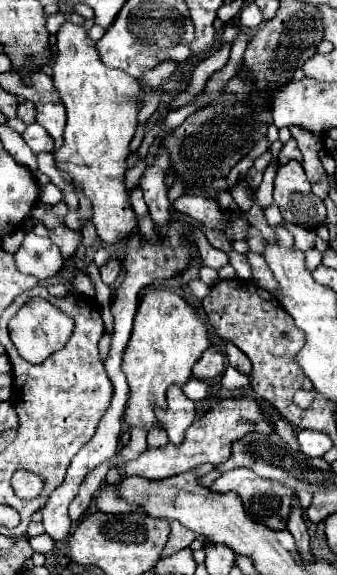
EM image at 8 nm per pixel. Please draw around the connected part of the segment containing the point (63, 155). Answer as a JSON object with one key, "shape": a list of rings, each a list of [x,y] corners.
{"shape":[[[64,21],[56,33],[52,81],[68,113],[64,147],[56,155],[60,161],[58,167],[72,173],[74,183],[78,183],[92,201],[92,221],[98,237],[106,243],[114,243],[136,227],[136,215],[124,187],[124,171],[126,157],[130,155],[128,145],[138,127],[138,81],[126,71],[104,65],[86,27],[72,25],[72,21]]]}

